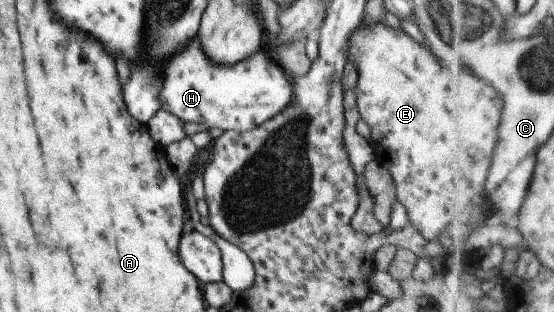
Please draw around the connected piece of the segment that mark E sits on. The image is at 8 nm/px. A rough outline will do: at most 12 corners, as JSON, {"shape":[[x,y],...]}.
{"shape":[[383,21],[351,34],[368,143],[429,243],[483,199],[505,102]]}

